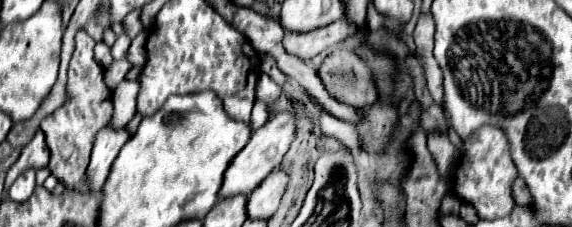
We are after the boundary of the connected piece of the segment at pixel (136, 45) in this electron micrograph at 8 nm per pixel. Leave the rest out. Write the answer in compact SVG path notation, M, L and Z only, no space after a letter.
M141 31L133 41L131 41L131 47L127 51L127 61L131 63L132 68L127 73L126 80L137 80L141 67L145 63L145 41L147 41L147 31Z

